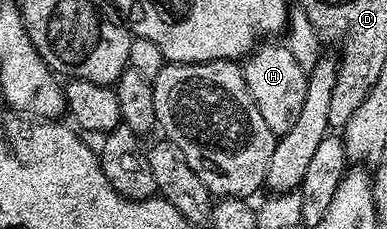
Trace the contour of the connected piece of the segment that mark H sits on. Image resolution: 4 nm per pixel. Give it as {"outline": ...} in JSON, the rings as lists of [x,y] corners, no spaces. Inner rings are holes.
{"outline":[[[270,42],[259,47],[245,61],[242,73],[256,102],[256,110],[260,110],[268,130],[272,130],[275,138],[280,138],[288,134],[292,126],[296,126],[296,118],[300,118],[300,110],[304,110],[304,96],[308,94],[308,73],[300,68],[300,64],[296,62],[285,43],[274,43],[278,42]]]}

